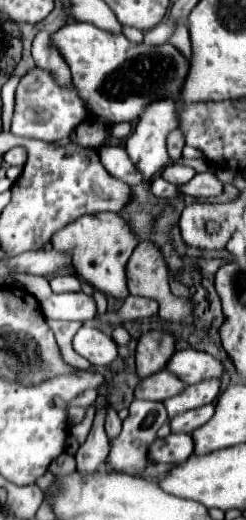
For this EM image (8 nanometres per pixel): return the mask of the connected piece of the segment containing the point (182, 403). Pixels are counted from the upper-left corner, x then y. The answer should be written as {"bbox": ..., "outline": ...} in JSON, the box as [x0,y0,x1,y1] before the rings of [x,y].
{"bbox":[165,381,219,419],"outline":[[[201,381],[197,385],[189,385],[183,393],[179,393],[179,397],[167,399],[165,409],[169,419],[173,419],[189,409],[197,409],[207,403],[213,403],[217,395],[219,395],[219,381]]]}

